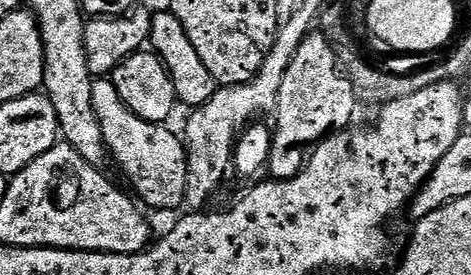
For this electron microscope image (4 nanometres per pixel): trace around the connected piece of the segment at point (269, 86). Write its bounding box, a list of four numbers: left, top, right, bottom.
[183,59,284,208]

